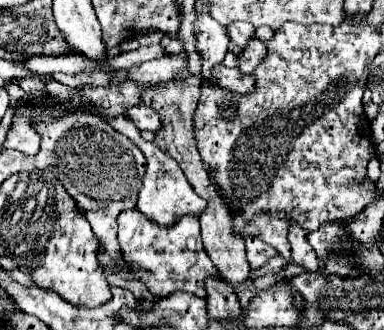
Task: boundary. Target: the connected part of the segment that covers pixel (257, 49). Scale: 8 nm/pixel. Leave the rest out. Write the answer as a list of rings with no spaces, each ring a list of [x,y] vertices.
[[[251,38],[245,50],[237,56],[237,68],[245,74],[251,74],[253,68],[261,62],[263,54],[265,54],[265,44],[259,38]]]

